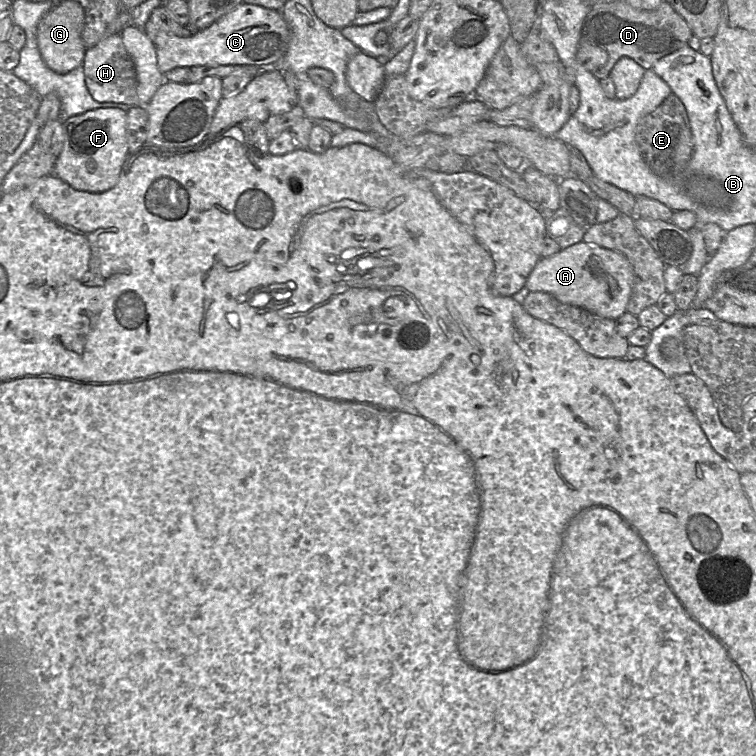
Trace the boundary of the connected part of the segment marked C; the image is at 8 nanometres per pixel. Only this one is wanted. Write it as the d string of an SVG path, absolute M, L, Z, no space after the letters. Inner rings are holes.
M241 3L209 27L183 38L160 32L154 39L158 69L166 74L176 67L209 64L278 67L287 53L290 30L281 11Z

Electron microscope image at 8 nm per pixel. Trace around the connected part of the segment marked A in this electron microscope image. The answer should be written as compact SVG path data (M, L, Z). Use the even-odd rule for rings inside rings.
M581 241L551 257L540 258L524 287L530 292L549 293L563 304L616 320L627 311L633 281L633 266L624 254Z

